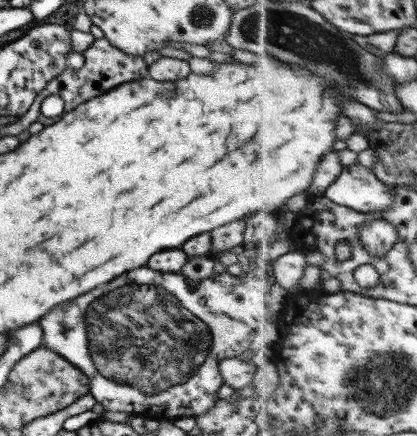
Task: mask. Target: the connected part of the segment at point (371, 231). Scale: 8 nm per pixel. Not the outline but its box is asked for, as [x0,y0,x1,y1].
[360,218,398,257]

